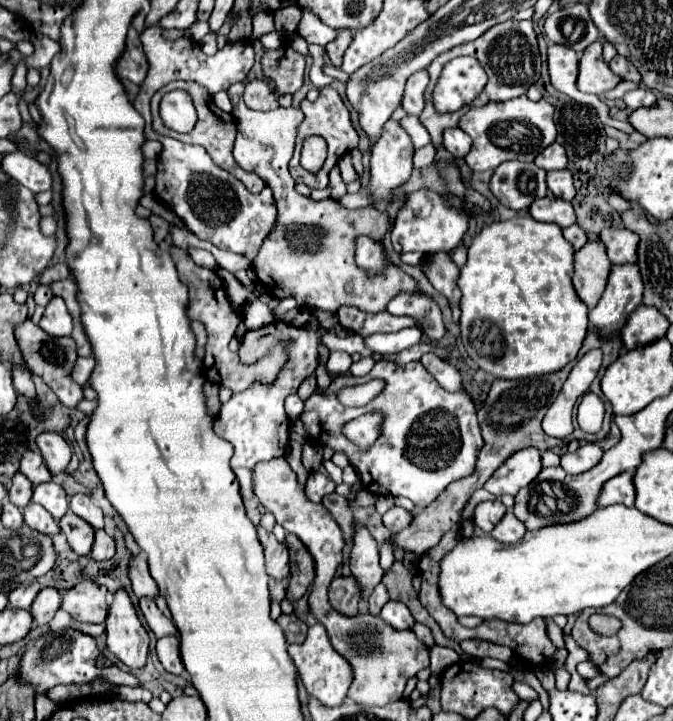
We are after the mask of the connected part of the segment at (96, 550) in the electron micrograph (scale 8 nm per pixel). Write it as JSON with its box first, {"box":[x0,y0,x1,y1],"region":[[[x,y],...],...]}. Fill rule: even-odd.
{"box":[90,529,114,561],"region":[[[104,529],[96,531],[90,557],[96,561],[106,561],[106,559],[112,559],[112,555],[114,555],[114,539]]]}

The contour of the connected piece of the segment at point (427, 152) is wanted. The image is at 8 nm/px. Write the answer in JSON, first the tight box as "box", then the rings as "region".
{"box":[414,145,436,169],"region":[[[432,145],[416,149],[416,153],[414,153],[414,167],[424,169],[424,167],[434,163],[434,157],[436,157],[436,149],[432,149]]]}

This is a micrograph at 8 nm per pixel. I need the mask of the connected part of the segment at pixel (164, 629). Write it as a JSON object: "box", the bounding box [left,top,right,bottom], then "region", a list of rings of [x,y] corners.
{"box":[140,599,178,639],"region":[[[140,599],[140,609],[144,613],[144,619],[146,619],[148,627],[154,631],[154,635],[158,639],[166,637],[166,635],[178,635],[176,625],[158,611],[158,607],[156,607],[156,603],[152,599]]]}

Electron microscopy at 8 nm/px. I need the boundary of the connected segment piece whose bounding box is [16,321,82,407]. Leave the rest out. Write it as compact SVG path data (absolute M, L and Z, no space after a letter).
M24 321L20 327L16 327L16 339L18 345L22 349L24 361L28 365L28 369L36 375L40 375L44 379L44 383L58 395L60 403L66 407L76 407L82 399L82 385L78 385L72 377L72 365L76 361L76 343L72 337L62 337L62 339L54 339L52 335L44 333L38 325Z

